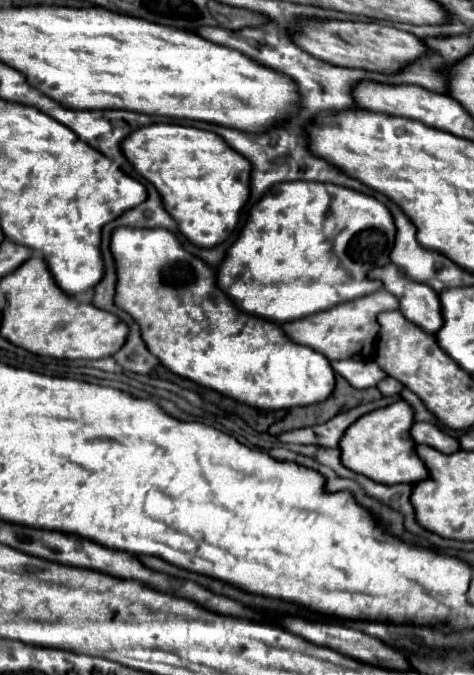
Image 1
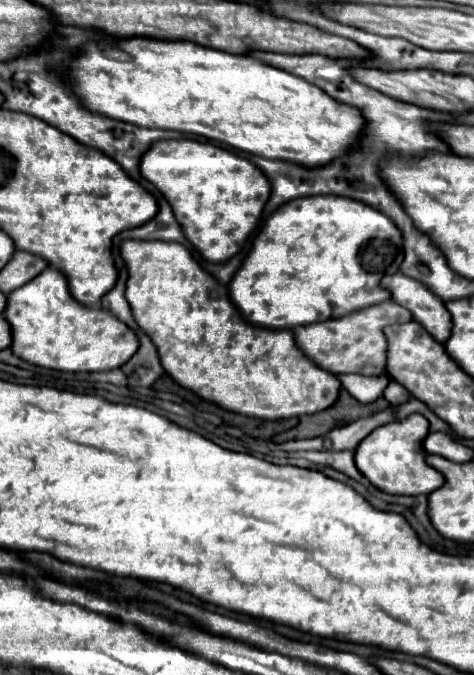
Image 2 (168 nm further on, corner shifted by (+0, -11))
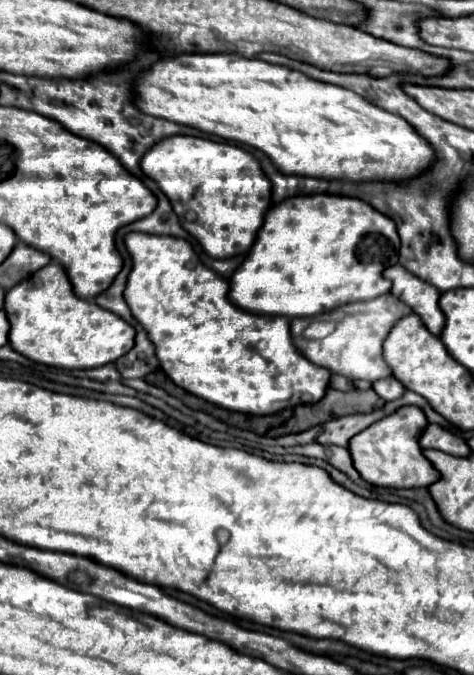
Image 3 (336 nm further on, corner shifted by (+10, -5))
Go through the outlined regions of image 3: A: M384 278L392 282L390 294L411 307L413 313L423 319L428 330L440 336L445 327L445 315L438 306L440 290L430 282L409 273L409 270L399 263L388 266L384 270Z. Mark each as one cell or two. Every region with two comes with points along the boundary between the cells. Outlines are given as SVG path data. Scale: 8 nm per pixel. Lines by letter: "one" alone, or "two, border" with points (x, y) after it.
A: one

